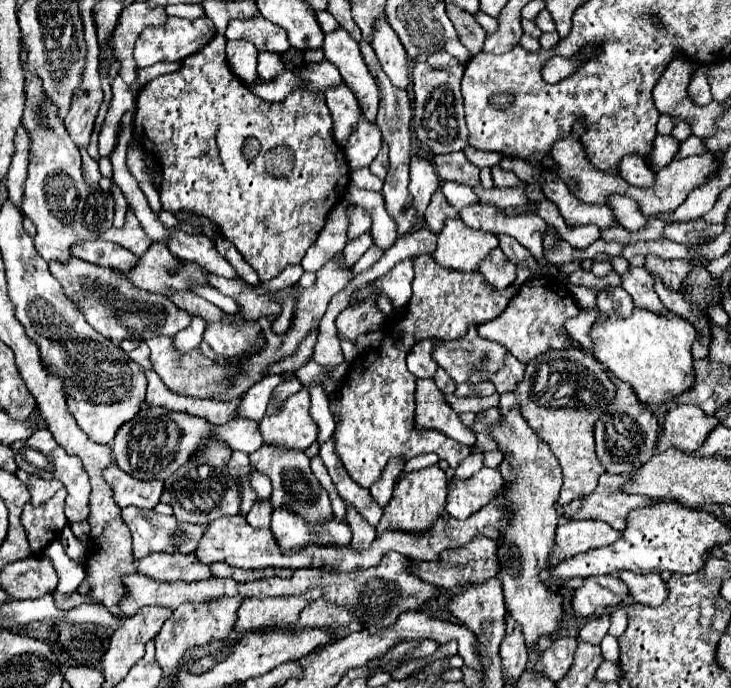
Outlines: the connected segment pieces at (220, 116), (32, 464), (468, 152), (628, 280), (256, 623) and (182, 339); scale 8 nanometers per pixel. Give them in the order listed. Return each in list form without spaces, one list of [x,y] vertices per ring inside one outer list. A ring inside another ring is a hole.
[[[217,35],[211,43],[207,43],[197,55],[189,55],[183,61],[183,67],[177,73],[169,73],[163,77],[157,77],[143,85],[137,95],[137,111],[135,111],[135,121],[133,121],[133,139],[153,157],[157,157],[161,171],[163,171],[163,183],[159,187],[161,203],[165,211],[191,211],[197,215],[205,215],[211,219],[221,235],[229,239],[237,251],[243,255],[243,259],[255,269],[261,281],[273,279],[277,273],[281,273],[287,265],[301,263],[305,251],[315,243],[321,229],[325,225],[327,214],[341,201],[345,195],[345,187],[349,185],[349,165],[343,159],[341,147],[333,139],[333,123],[331,123],[331,113],[325,105],[325,95],[323,93],[311,93],[311,91],[293,91],[287,95],[285,101],[281,103],[269,103],[247,91],[243,83],[235,77],[235,73],[229,69],[229,63],[225,59],[225,37]]]
[[[41,429],[35,431],[35,435],[31,435],[27,441],[19,441],[11,445],[13,453],[15,453],[15,463],[19,469],[27,471],[27,473],[37,473],[39,477],[45,479],[59,479],[65,489],[67,489],[67,501],[65,501],[65,515],[69,521],[83,521],[89,515],[89,493],[91,493],[91,485],[89,479],[81,467],[81,461],[73,455],[67,455],[63,451],[63,447],[59,447],[59,443],[55,441],[55,437],[51,435],[51,431]]]
[[[473,147],[465,149],[465,157],[471,159],[477,167],[493,167],[493,165],[499,165],[501,159],[503,159],[503,155],[500,153],[477,151]]]
[[[631,267],[631,271],[623,275],[623,285],[621,287],[631,295],[635,307],[665,315],[667,309],[659,301],[653,285],[655,285],[655,279],[643,267]]]
[[[309,591],[301,597],[273,597],[273,599],[247,599],[237,611],[235,637],[239,639],[245,631],[269,631],[273,627],[291,627],[297,623],[299,613],[305,605],[317,599],[321,591]]]
[[[195,315],[195,321],[179,331],[175,337],[173,337],[173,347],[179,351],[179,353],[187,353],[187,351],[193,351],[201,339],[203,339],[203,331],[205,331],[205,319],[201,319],[199,315]]]

